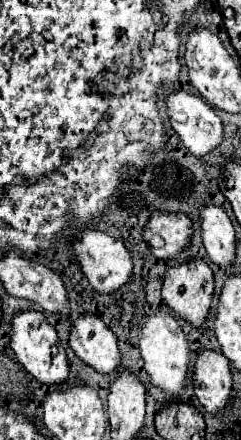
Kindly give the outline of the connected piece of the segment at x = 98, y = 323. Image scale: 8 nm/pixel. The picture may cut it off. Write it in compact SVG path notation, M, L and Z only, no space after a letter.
M81 315L71 329L69 345L99 373L115 373L121 367L121 349L113 331L97 315Z

